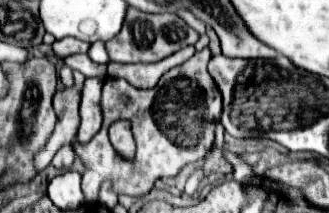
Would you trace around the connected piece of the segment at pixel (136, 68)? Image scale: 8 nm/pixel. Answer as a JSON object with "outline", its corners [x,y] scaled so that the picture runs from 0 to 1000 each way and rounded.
{"outline":[[[565,216],[565,225],[541,235],[535,254],[498,272],[486,291],[468,291],[468,300],[353,300],[353,291],[334,291],[328,347],[389,376],[407,413],[462,413],[498,338],[511,338],[529,310],[559,300],[571,272],[584,272],[584,254],[593,244],[590,216]]]}

